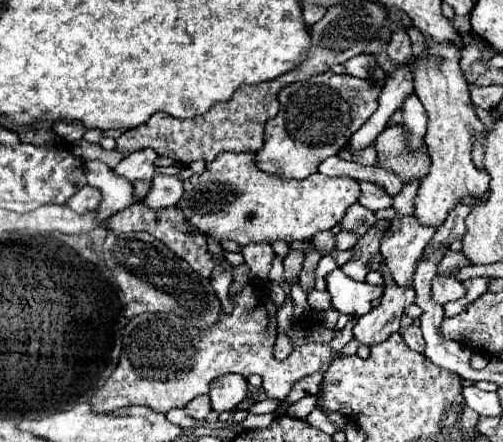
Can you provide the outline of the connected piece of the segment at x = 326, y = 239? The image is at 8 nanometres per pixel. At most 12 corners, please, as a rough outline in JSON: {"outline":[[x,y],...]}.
{"outline":[[331,231],[315,233],[311,243],[319,253],[335,251],[335,235]]}

